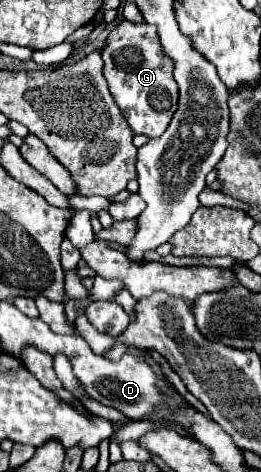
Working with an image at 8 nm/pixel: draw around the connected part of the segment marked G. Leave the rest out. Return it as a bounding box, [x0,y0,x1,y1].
[103,21,179,137]

